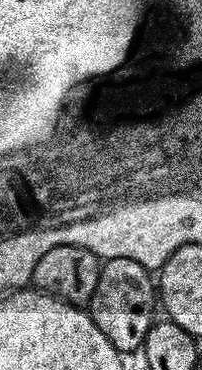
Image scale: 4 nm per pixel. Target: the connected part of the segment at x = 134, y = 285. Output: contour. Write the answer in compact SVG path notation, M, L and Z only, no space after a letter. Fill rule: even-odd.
M133 258L103 260L97 278L97 290L91 295L89 311L97 330L113 342L120 354L138 353L152 324L157 319L157 284L152 273Z

